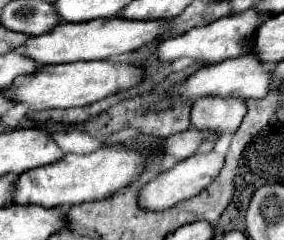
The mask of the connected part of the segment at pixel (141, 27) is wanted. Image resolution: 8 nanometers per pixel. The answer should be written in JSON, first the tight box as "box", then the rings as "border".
{"box":[17,18,167,64],"border":[[[99,18],[93,22],[81,24],[59,24],[51,32],[41,36],[29,36],[27,42],[17,48],[23,56],[35,60],[37,64],[65,64],[65,62],[79,62],[79,60],[105,60],[113,54],[123,54],[137,50],[167,30],[163,20],[155,22],[127,22],[125,18]]]}

